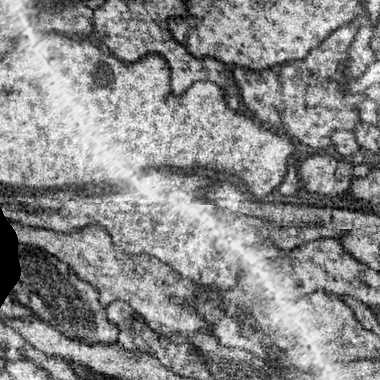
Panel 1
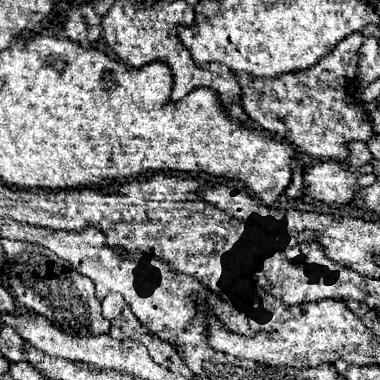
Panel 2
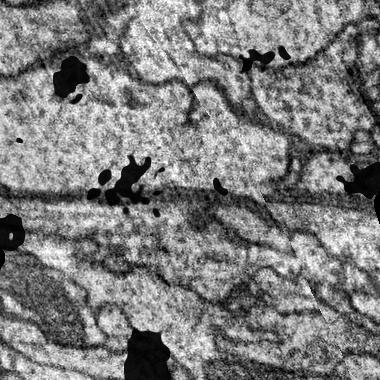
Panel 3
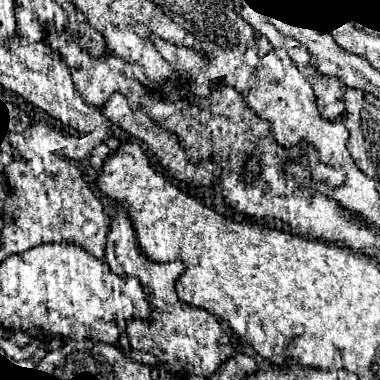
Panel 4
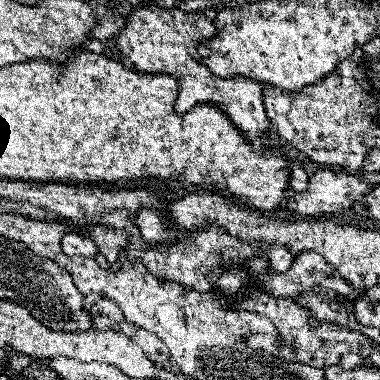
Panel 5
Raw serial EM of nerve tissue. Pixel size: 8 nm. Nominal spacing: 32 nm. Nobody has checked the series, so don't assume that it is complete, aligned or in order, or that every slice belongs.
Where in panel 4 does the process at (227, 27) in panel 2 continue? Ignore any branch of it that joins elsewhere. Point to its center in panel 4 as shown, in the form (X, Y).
(52, 287)

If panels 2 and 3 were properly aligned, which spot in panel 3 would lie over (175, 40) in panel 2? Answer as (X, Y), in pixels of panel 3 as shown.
(177, 30)

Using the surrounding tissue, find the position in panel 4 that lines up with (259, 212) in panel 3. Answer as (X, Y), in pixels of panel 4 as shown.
(150, 160)

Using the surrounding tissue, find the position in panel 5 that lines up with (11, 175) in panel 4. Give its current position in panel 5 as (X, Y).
(377, 128)

